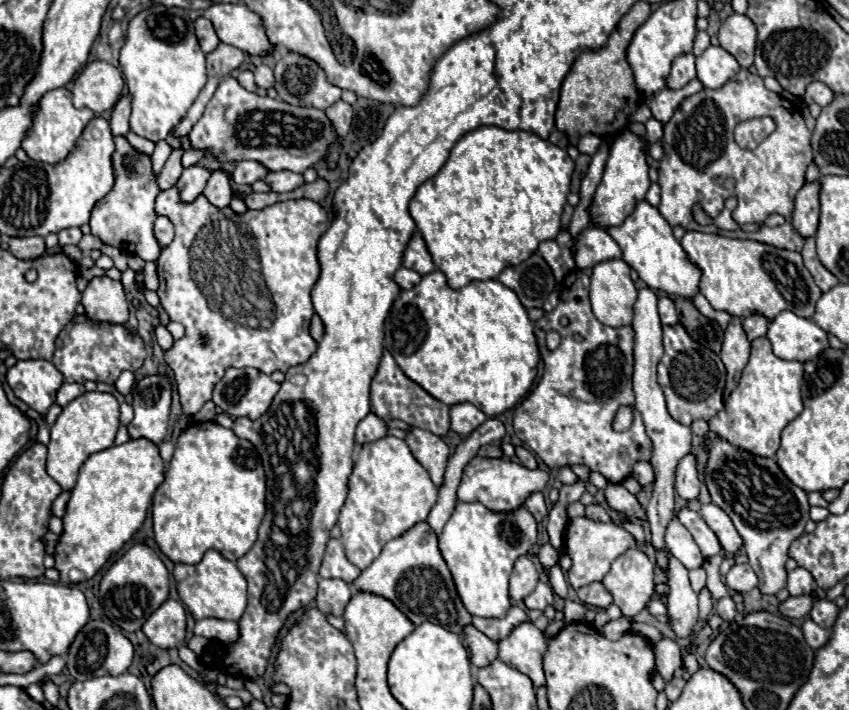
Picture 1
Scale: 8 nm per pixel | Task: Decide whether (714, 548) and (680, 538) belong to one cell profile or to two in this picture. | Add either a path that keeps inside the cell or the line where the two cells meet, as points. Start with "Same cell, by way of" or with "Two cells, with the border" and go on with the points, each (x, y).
Two cells, with the border (677, 516), (678, 521), (692, 534), (693, 540), (702, 552), (702, 556), (706, 558)

